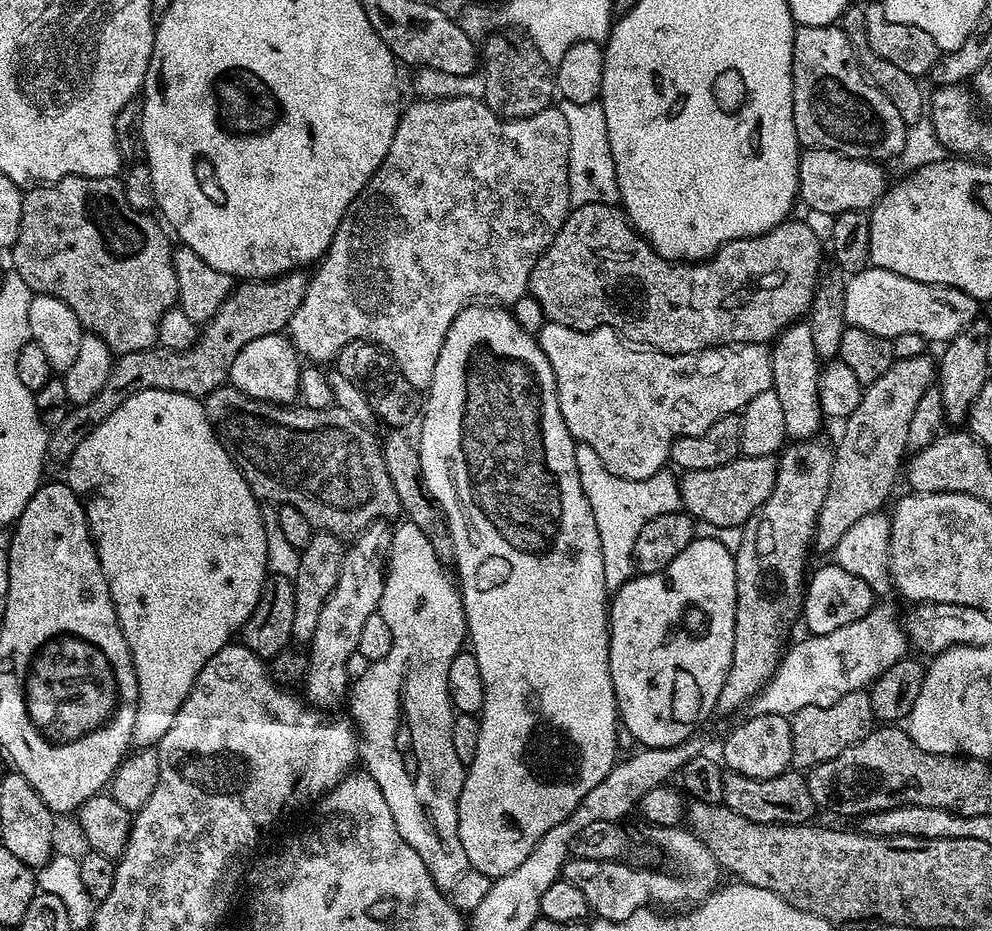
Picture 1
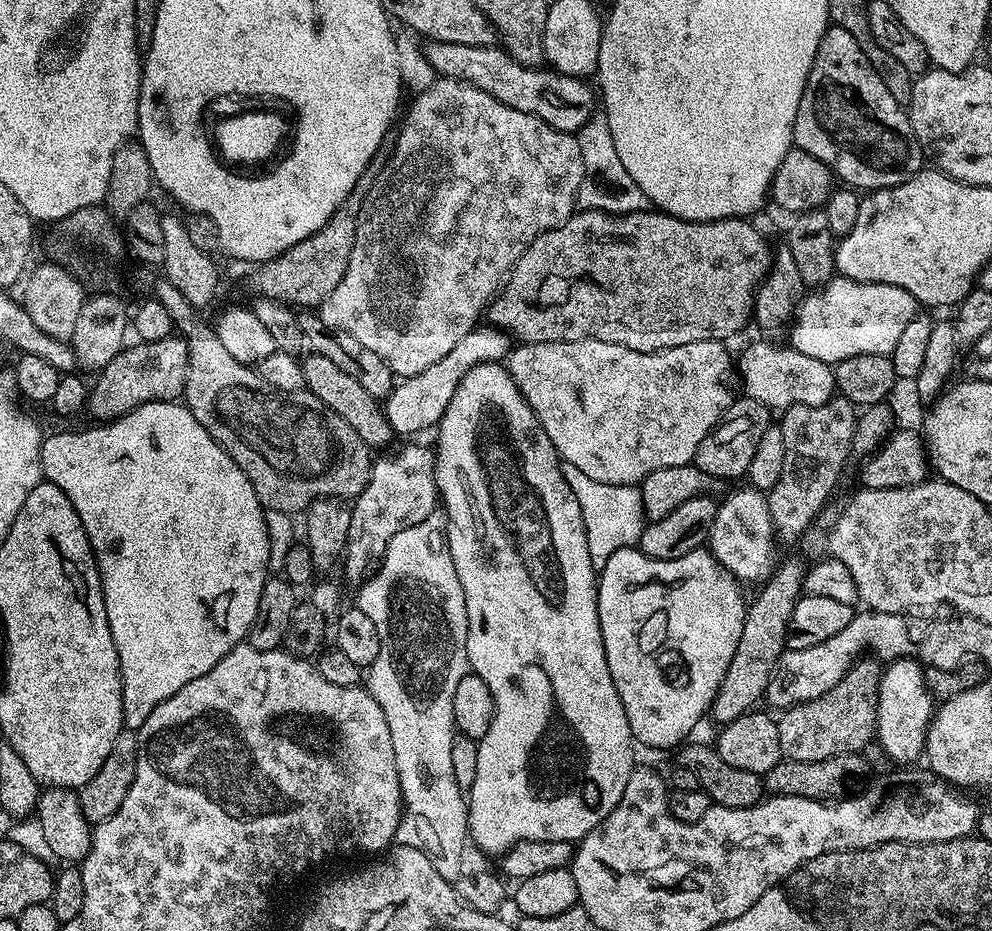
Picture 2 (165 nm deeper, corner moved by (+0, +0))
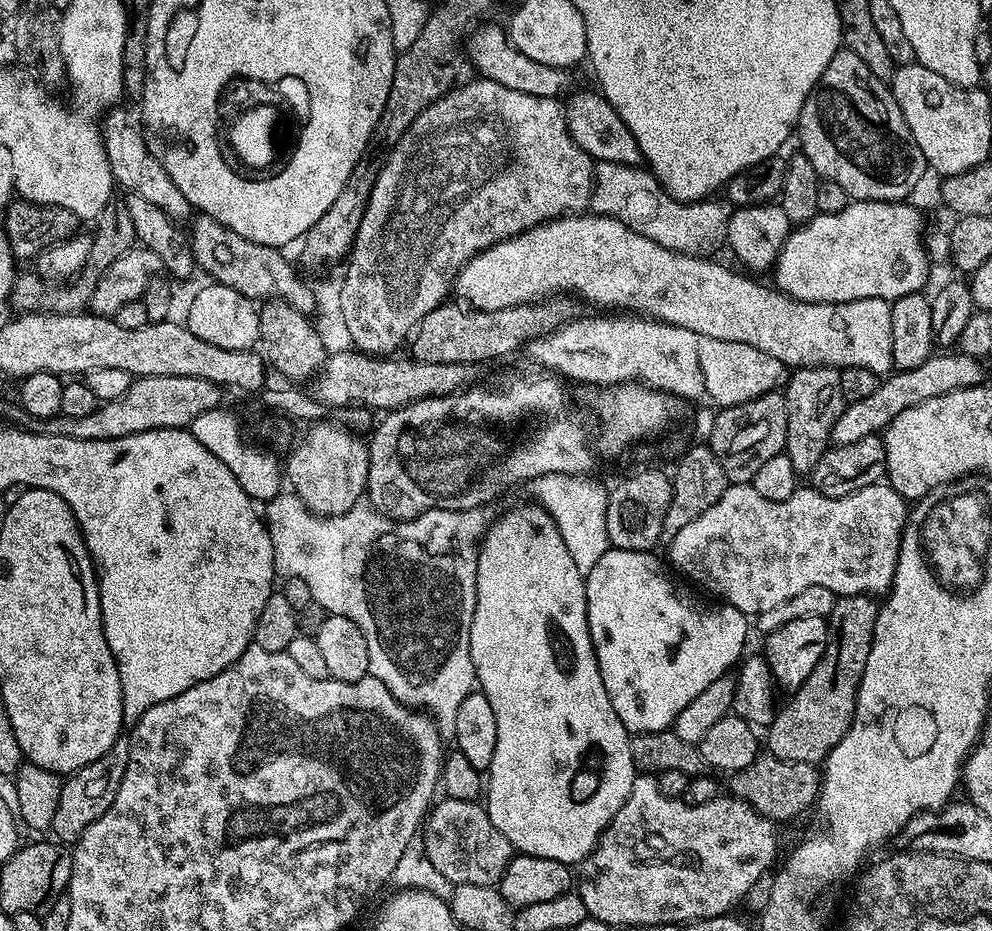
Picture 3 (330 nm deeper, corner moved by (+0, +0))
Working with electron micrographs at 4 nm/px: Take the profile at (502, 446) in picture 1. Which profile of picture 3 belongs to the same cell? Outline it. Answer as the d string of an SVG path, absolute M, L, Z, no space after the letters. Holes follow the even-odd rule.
M535 502L524 504L521 508L512 508L501 520L493 519L489 523L480 545L474 622L470 626L470 658L474 662L476 683L479 691L490 698L494 722L498 722L498 746L494 746L494 762L490 762L486 773L486 807L490 822L494 822L494 826L498 826L502 834L506 834L517 853L554 858L569 866L579 865L594 851L604 827L612 821L614 814L618 814L618 810L622 810L622 802L626 802L630 786L634 786L634 778L638 775L634 758L630 758L628 727L622 722L622 718L618 718L618 714L614 714L614 706L610 706L610 694L606 694L606 686L602 682L602 674L596 661L596 651L588 629L584 577L585 573L574 566L574 558L562 538L560 528L546 509Z

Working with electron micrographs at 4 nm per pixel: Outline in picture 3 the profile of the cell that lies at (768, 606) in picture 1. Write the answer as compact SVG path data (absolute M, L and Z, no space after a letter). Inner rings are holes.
M797 368L789 375L782 391L786 402L786 442L784 452L790 458L790 466L794 466L797 474L811 474L814 466L822 458L822 454L828 451L834 430L834 422L844 412L846 403L842 396L842 378L839 368Z

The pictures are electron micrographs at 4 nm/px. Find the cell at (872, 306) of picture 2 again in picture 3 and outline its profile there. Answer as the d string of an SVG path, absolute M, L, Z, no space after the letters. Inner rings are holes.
M569 214L559 216L557 220L547 220L545 224L534 226L527 232L520 232L509 240L500 240L494 246L477 252L456 275L454 292L461 296L457 297L465 305L487 312L519 304L534 304L561 294L572 298L581 296L586 303L597 304L600 310L627 310L644 318L658 320L661 324L673 324L694 330L694 334L706 334L706 338L722 338L722 342L746 342L746 346L754 346L765 354L771 354L792 370L865 367L877 374L893 371L890 354L892 306L889 301L862 298L854 302L811 304L786 296L775 287L767 288L756 281L759 279L740 272L724 264L715 264L712 258L687 256L666 250L666 246L650 242L650 238L630 230L630 226L609 216Z

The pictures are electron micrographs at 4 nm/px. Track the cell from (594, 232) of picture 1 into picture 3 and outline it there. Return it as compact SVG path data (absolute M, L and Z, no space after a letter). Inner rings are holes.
M564 294L534 304L519 304L489 312L460 302L452 303L439 304L417 326L410 337L411 359L435 364L480 366L483 360L500 360L519 348L521 351L528 341L550 334L574 316L573 301Z

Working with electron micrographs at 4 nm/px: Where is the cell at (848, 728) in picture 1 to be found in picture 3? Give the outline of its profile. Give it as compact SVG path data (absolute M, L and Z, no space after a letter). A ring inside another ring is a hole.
M841 596L837 599L834 610L826 618L828 622L828 641L826 642L826 650L822 654L822 658L818 658L818 666L814 666L814 671L810 673L810 678L806 678L806 682L802 682L802 686L795 689L795 691L789 695L792 697L789 698L788 705L786 705L781 712L779 709L779 711L773 715L771 724L767 725L766 732L768 732L768 740L766 736L766 748L771 755L782 758L783 760L789 760L790 762L806 762L807 764L819 765L830 754L830 750L834 750L834 746L838 746L838 742L842 742L842 738L846 734L846 730L850 730L852 719L854 718L858 686L860 685L862 674L866 670L866 658L870 658L870 650L872 649L877 611L877 601L871 596Z

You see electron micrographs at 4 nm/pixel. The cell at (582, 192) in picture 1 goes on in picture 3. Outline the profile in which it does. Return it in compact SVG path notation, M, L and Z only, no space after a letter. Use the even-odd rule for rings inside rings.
M599 162L592 177L591 211L598 216L609 216L666 246L666 250L681 252L687 256L712 254L719 244L728 239L728 223L734 208L727 199L705 198L699 202L674 199L652 175L651 171L637 166L631 168L618 162ZM644 171L644 172L643 172Z

